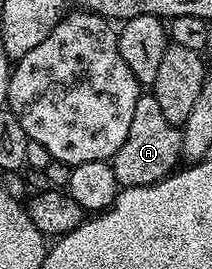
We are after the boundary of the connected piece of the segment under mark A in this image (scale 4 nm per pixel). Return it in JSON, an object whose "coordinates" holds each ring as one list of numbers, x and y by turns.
{"coordinates":[[139,93,132,124,128,127,128,137,124,139,124,144,120,144,112,159,119,187,154,186,175,173,176,167,182,161,181,129,172,125,164,116,153,93]]}

